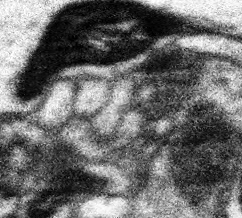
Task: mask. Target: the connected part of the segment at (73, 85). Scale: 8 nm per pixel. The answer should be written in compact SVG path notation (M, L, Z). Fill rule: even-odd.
M64 78L57 79L45 95L40 106L42 125L56 133L74 115L74 100L76 97L77 81Z

